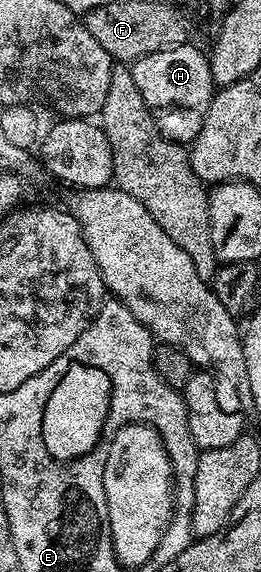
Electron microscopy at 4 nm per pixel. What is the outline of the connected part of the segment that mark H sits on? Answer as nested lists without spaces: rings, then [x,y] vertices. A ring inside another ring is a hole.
[[[186,42],[180,47],[161,49],[130,64],[133,81],[137,81],[137,89],[141,89],[145,105],[151,108],[151,116],[155,118],[159,131],[174,143],[184,145],[197,137],[211,104],[211,96],[217,90],[211,76],[210,58],[191,46]]]

